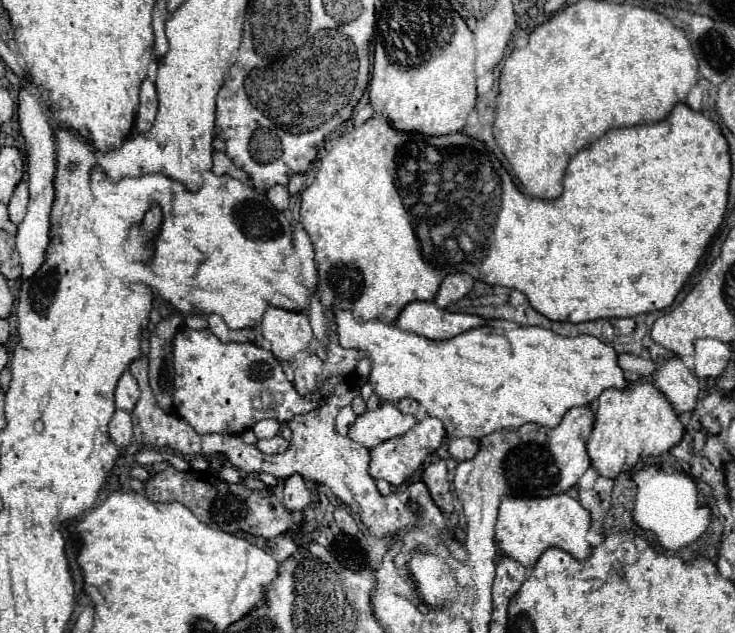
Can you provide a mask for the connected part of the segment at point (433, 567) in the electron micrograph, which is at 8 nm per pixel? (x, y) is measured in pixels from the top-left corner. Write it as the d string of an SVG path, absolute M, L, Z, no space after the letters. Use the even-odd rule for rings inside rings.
M416 550L408 562L408 574L416 590L420 590L422 600L434 608L448 602L458 588L456 576L448 562L430 552Z

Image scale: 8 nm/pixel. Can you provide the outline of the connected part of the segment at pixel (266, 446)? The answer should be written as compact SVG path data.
M274 436L274 438L268 438L268 440L258 440L256 446L264 454L278 454L278 452L282 452L282 450L288 448L288 442L282 436Z

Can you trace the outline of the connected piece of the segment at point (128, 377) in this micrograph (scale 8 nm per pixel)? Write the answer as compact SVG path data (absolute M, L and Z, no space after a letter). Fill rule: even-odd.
M124 372L116 384L116 392L114 392L114 402L118 408L122 410L132 410L136 406L136 400L140 398L140 388L138 382L134 380L134 376L130 372Z

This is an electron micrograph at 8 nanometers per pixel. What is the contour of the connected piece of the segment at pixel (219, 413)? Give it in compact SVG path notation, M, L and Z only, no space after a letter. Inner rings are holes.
M182 328L174 342L174 406L176 414L184 418L198 434L242 434L250 430L262 418L276 418L280 422L288 422L292 416L308 412L316 406L318 396L306 400L298 396L294 386L286 380L282 364L272 356L270 350L262 350L254 344L224 344L220 342L208 328L192 330Z

